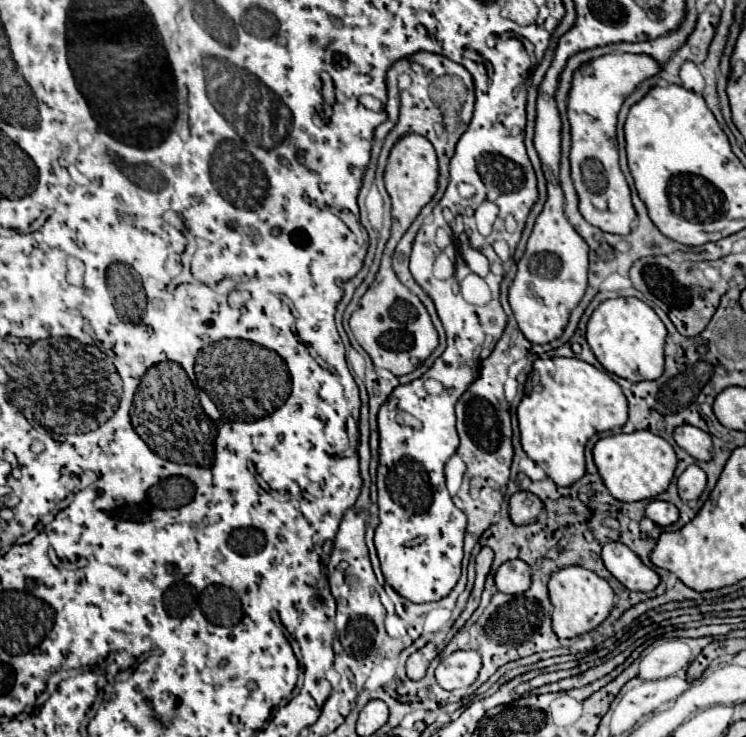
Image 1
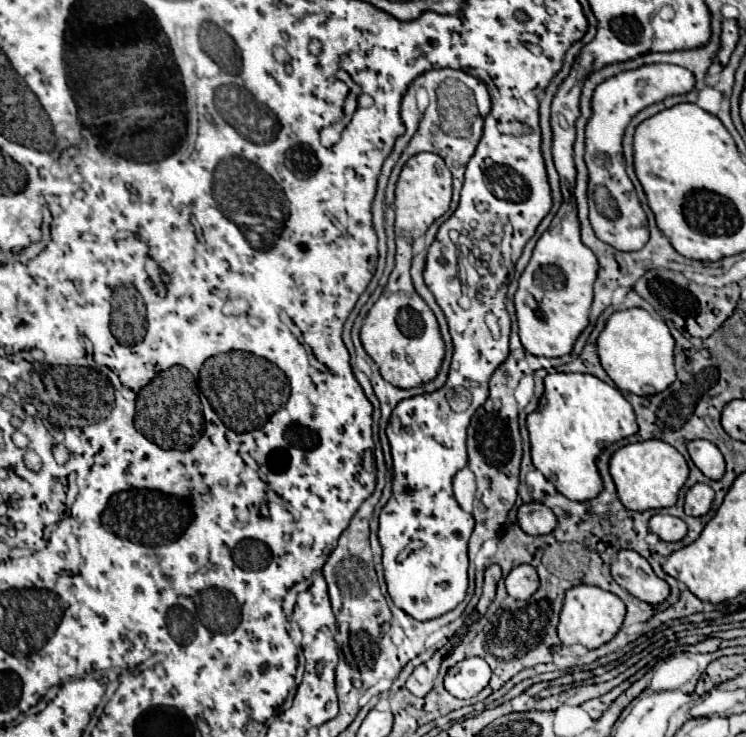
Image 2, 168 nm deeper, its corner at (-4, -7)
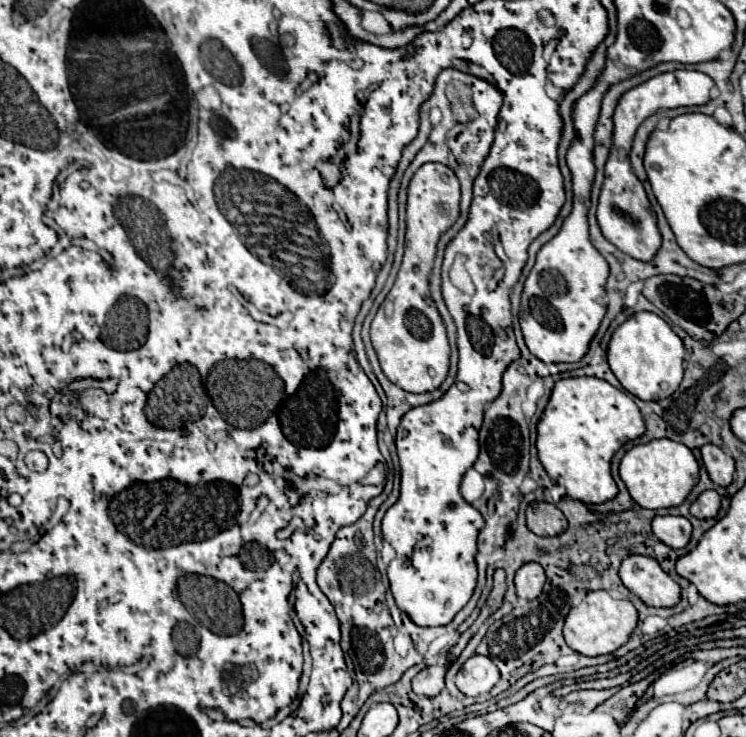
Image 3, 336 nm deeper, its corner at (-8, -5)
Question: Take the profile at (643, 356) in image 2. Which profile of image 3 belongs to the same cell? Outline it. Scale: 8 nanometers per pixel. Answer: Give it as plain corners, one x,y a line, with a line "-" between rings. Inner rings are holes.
636,312
620,324
608,344
608,364
624,390
640,400
664,400
682,382
684,344
666,320
652,312

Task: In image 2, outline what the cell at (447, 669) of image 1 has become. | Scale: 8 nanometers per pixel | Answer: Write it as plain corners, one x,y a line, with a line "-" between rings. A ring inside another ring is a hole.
466,658
448,670
444,678
446,690
462,700
470,700
490,682
492,670
482,658

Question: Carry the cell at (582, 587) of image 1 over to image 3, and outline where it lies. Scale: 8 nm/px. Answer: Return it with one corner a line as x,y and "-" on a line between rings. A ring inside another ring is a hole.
594,590
584,596
582,604
574,606
568,612
566,624
564,624
564,640
572,650
576,650
584,656
610,654
616,648
620,648
622,644
626,644
636,622
638,622
638,614
630,600
614,598
606,590

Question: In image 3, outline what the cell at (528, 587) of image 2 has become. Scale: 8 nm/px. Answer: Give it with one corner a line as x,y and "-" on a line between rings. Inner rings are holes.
538,562
524,564
516,572
516,578
514,578
518,598
524,598
524,600
538,598
542,588
544,588
544,582
546,582
546,576
544,576
544,570
542,570
542,566

